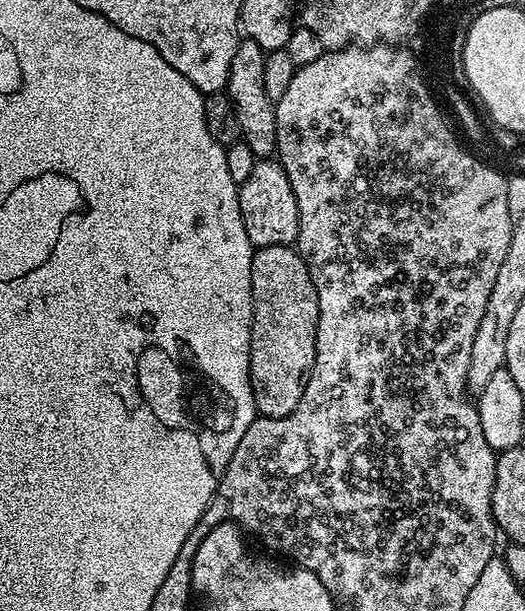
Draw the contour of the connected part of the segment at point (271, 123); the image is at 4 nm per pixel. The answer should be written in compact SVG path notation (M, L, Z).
M240 39L237 54L233 54L233 66L229 66L229 78L225 93L232 102L232 109L236 112L237 122L240 123L242 143L253 150L256 158L271 158L276 155L277 146L277 114L275 101L265 94L265 62L267 52L257 42Z

